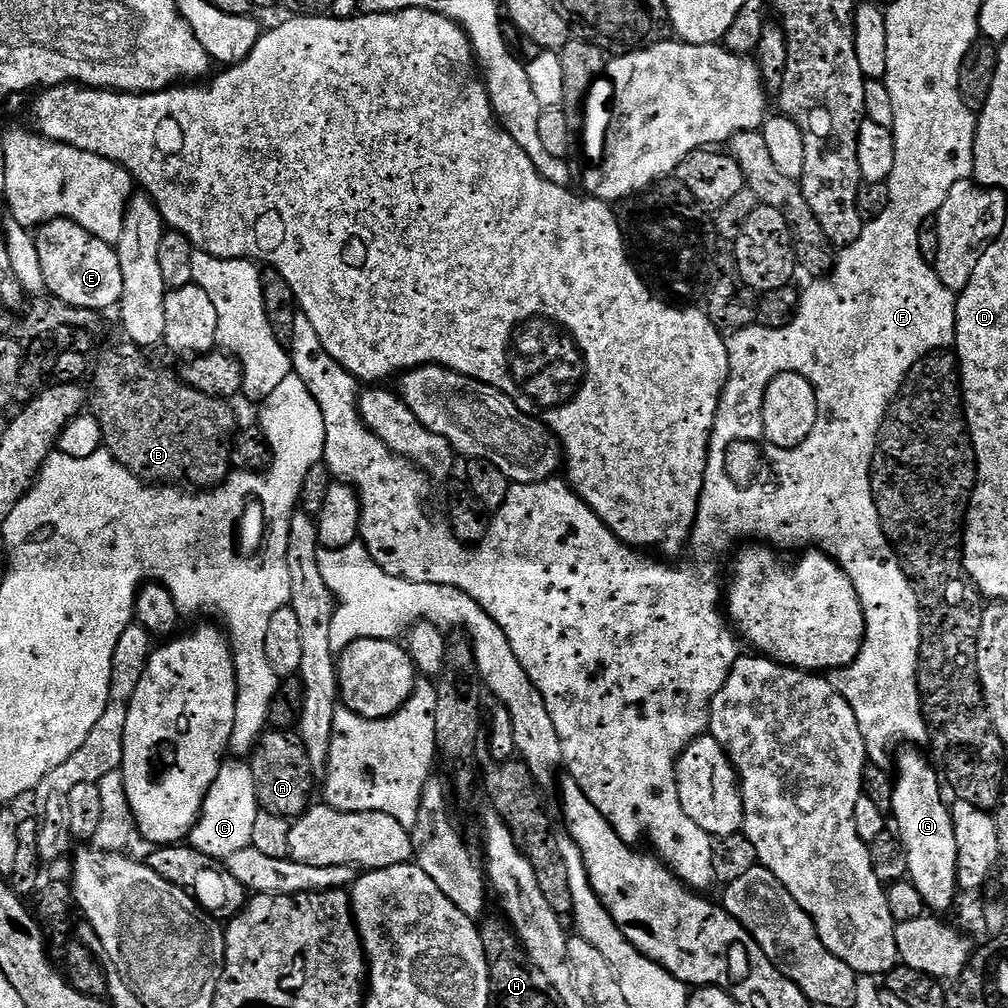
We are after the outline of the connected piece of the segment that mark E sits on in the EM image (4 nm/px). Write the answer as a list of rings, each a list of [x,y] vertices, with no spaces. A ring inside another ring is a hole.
[[[51,220],[49,224],[41,224],[34,237],[45,286],[51,295],[79,308],[115,309],[119,305],[124,293],[122,266],[113,245],[102,242],[102,238],[90,234],[90,230],[72,220]]]

